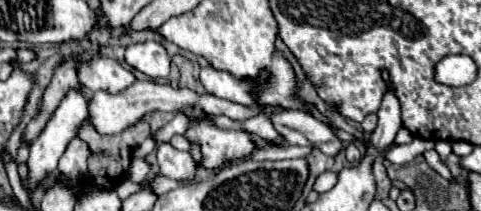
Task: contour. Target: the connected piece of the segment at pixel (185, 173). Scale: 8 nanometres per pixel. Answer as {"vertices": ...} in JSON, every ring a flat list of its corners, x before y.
{"vertices":[[165,142,165,144,157,146,157,162,159,162,163,176,175,178,181,182,191,182,195,164,193,164,193,158,189,156,189,152,175,150,169,142]]}

